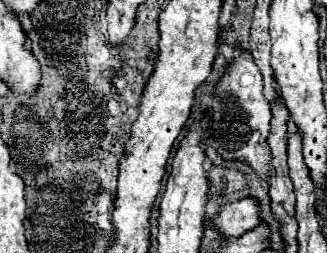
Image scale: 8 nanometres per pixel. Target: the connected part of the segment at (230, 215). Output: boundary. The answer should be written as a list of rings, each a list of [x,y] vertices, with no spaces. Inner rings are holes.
[[[255,197],[235,201],[231,205],[225,205],[215,215],[215,227],[225,237],[239,237],[239,235],[255,229],[261,223],[259,211],[261,211],[261,205]]]

